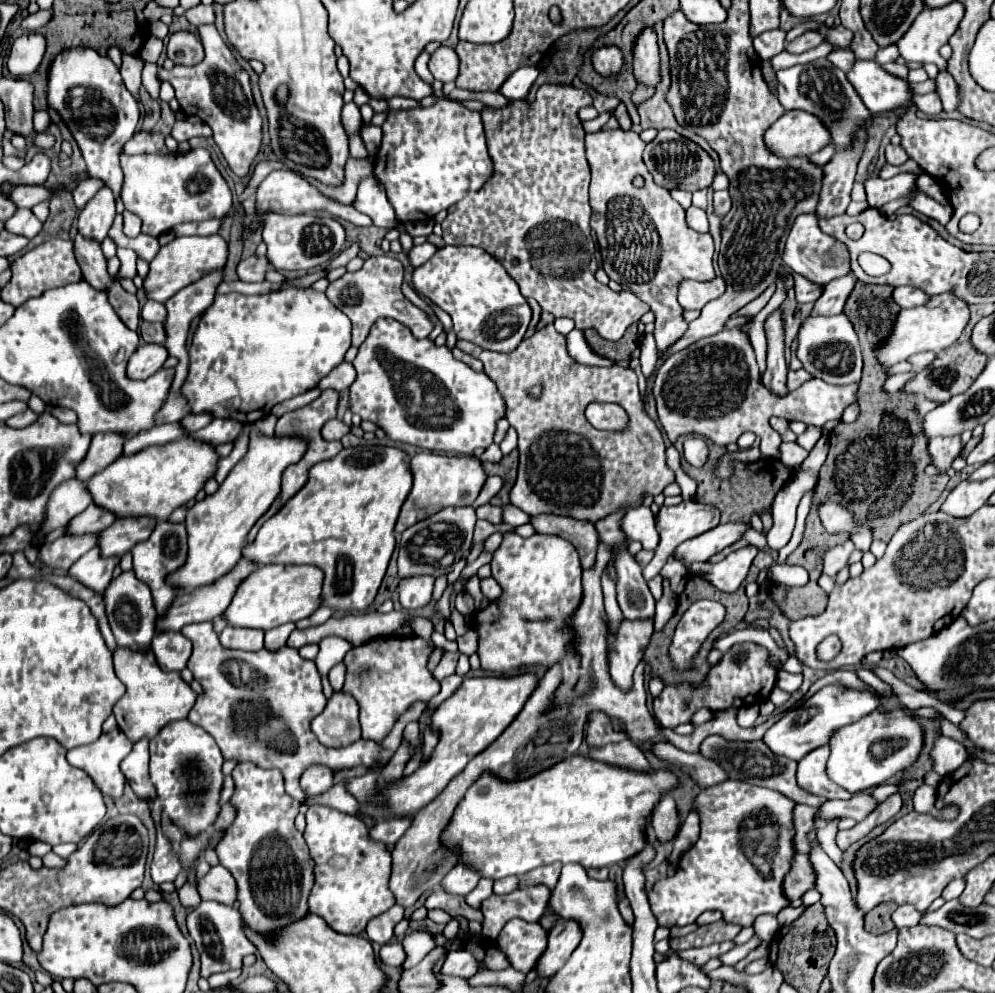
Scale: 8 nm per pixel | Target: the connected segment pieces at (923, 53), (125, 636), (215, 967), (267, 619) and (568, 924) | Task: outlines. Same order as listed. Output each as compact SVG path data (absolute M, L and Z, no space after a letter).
M957 1L939 9L923 9L909 31L897 41L899 55L905 61L935 63L939 69L945 69L947 61L939 55L939 47L955 33L963 11L963 3Z
M123 571L107 585L103 593L103 601L105 601L105 613L109 619L111 631L117 639L117 645L131 647L131 649L149 649L149 643L155 635L155 617L157 617L149 587L141 583L133 571Z
M201 901L195 907L195 911L191 915L187 915L187 929L201 955L201 975L241 969L243 957L249 953L257 953L257 947L245 935L245 927L241 923L241 913L233 907L225 907L217 901Z
M265 565L255 569L247 579L243 579L229 603L229 607L223 611L223 619L231 627L249 627L249 629L273 629L277 625L305 619L319 607L319 595L321 595L321 569L317 567L285 567L285 565Z
M559 921L549 931L549 943L543 955L537 959L535 973L539 977L551 977L555 975L565 961L571 957L575 947L581 941L581 929L575 921Z

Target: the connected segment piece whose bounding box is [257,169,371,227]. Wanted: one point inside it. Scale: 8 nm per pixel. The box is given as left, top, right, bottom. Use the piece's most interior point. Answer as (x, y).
(280, 190)

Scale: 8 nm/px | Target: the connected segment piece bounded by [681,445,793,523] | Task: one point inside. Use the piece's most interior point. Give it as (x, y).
(749, 493)

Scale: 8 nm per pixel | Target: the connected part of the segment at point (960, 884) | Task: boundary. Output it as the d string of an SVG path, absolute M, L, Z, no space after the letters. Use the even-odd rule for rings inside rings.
M953 879L953 883L949 883L945 889L943 889L943 897L949 901L949 899L957 899L965 889L965 879ZM947 893L947 895L945 895Z

